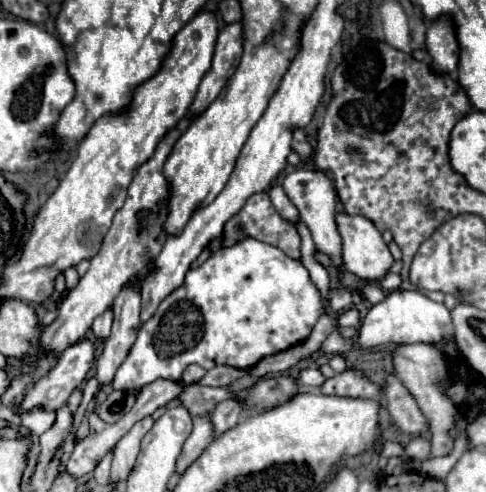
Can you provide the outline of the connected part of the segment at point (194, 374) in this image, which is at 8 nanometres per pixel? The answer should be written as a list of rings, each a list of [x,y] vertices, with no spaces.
[[[193,364],[193,366],[187,366],[187,368],[185,368],[181,380],[183,380],[185,384],[193,384],[193,382],[199,382],[203,376],[205,376],[205,368]]]

